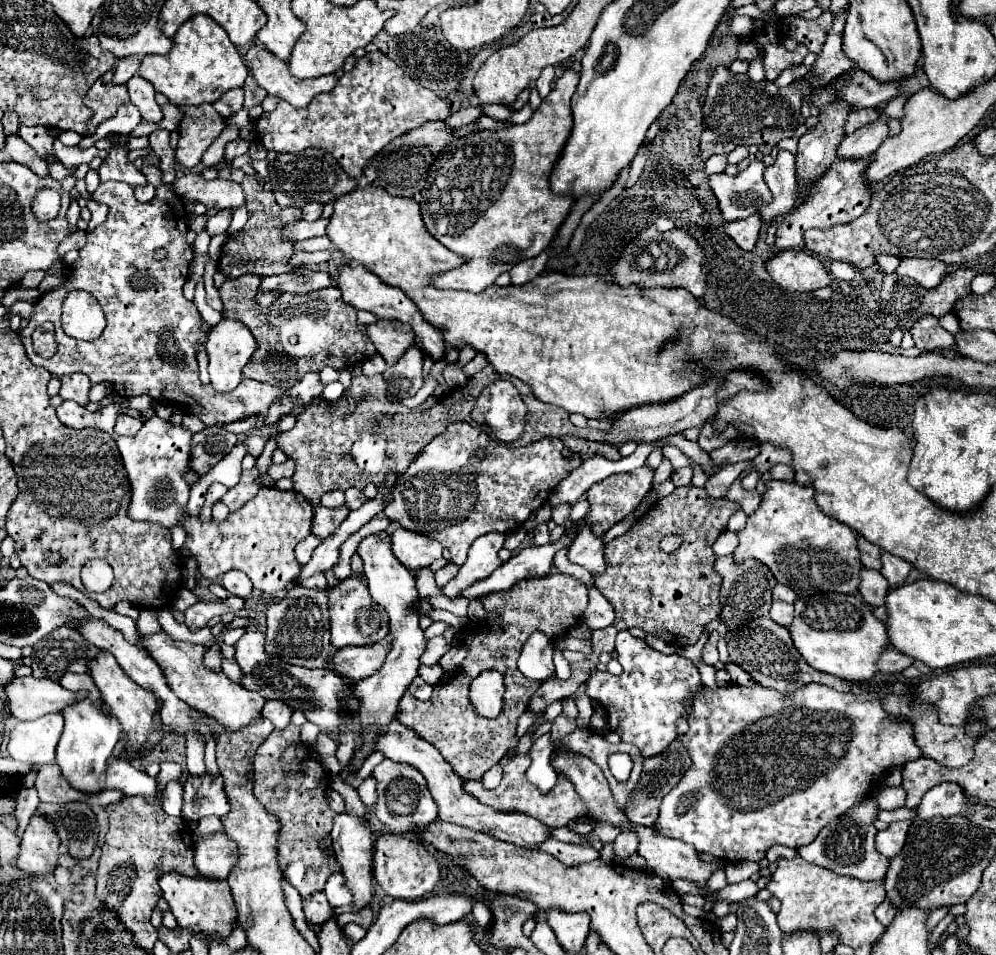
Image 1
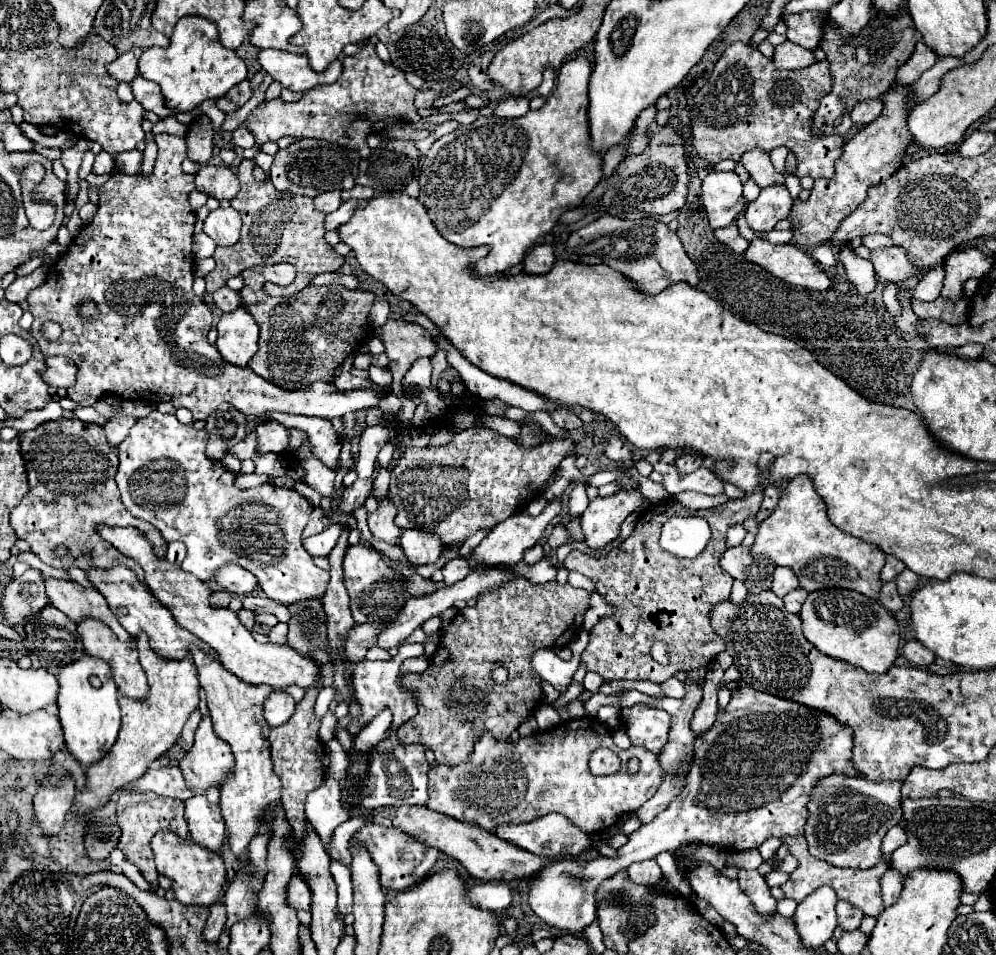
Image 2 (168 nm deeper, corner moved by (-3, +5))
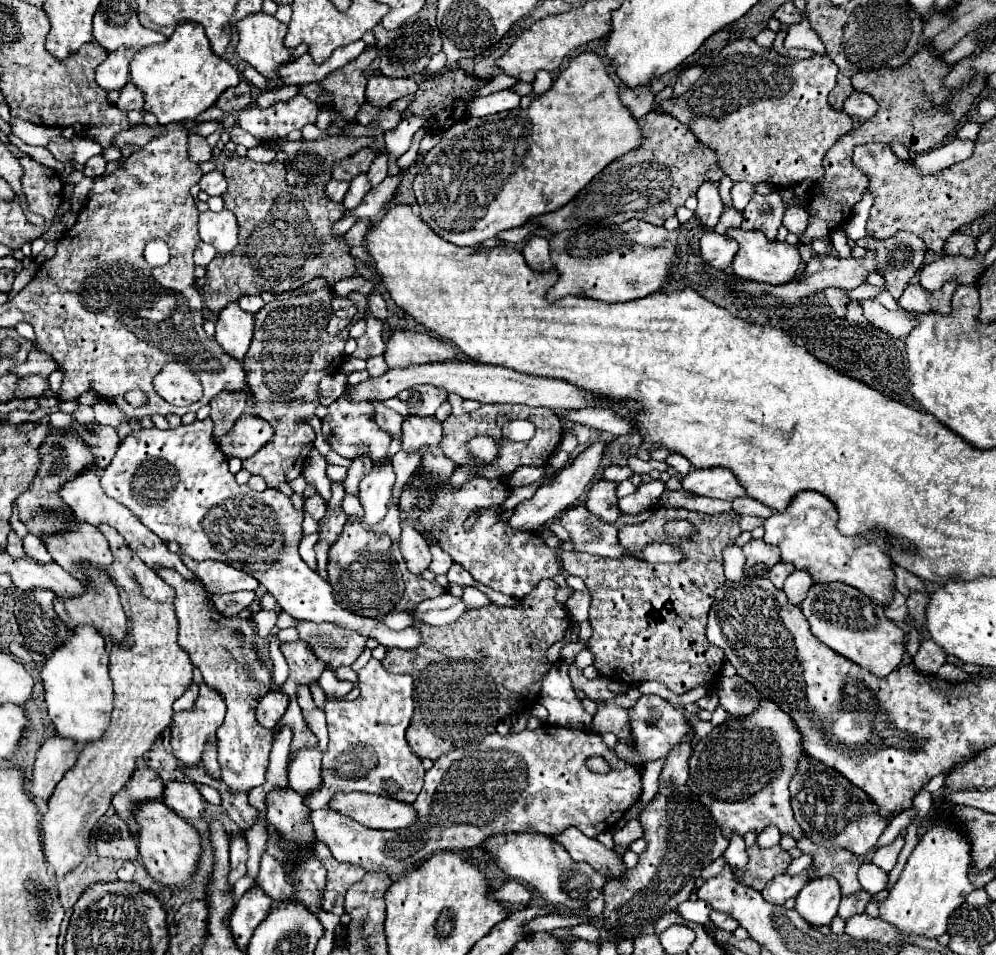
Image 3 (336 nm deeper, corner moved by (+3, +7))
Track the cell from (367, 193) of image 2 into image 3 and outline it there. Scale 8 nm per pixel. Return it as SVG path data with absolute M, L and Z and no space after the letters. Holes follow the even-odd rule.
M380 150L378 156L376 156L376 164L372 164L370 172L368 172L368 180L372 182L372 186L380 184L388 174L386 174L386 160L388 160L388 154L386 150Z

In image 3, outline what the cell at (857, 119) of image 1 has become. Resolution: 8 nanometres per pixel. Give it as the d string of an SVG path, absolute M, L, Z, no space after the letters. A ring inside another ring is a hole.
M852 92L852 96L844 102L844 112L850 112L852 118L868 120L878 112L878 102L864 92Z

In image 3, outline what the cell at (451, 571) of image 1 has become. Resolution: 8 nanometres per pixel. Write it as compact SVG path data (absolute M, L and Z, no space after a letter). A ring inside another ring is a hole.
M452 564L450 572L446 574L450 584L460 584L460 586L476 586L476 580L470 576L470 572L466 572L462 566Z

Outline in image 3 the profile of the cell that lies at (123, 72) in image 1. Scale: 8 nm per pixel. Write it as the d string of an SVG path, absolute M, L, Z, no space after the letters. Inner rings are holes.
M120 48L116 52L110 52L108 58L96 68L96 84L102 86L106 92L122 90L124 84L130 80L128 64L134 54L134 48Z

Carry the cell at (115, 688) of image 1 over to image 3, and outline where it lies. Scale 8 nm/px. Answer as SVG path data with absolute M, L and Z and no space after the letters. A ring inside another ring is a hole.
M90 568L90 586L86 586L86 596L74 596L74 600L58 600L56 596L54 610L68 628L74 628L80 624L92 624L106 638L122 640L126 636L128 624L118 598L118 588L112 584L110 576L102 576L102 572L94 572L94 568Z

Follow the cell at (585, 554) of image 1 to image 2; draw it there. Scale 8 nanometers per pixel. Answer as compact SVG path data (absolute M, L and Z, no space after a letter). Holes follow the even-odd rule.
M640 490L594 498L580 516L584 544L590 550L604 550L620 534L620 524L642 504L644 496Z

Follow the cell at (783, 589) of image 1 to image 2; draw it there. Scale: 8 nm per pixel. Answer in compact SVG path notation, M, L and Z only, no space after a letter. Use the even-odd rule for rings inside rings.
M776 568L774 570L774 584L772 584L772 592L778 598L784 598L788 592L798 588L798 578L790 568Z

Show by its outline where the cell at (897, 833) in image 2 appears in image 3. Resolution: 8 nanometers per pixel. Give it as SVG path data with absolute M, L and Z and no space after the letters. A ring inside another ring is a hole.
M898 836L894 844L884 846L884 848L878 848L878 850L872 854L872 862L874 862L878 868L882 868L886 874L890 874L890 870L892 870L892 868L896 866L896 862L898 862L898 854L900 854L902 846L904 846L904 838Z

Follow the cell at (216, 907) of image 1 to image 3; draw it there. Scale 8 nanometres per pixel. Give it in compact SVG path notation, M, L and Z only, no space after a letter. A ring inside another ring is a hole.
M148 800L148 802L136 804L134 824L136 824L136 834L140 842L138 848L140 848L140 856L146 872L156 882L166 886L188 884L200 856L200 836L194 830L194 826L182 820L170 808L166 808L166 804L160 800Z

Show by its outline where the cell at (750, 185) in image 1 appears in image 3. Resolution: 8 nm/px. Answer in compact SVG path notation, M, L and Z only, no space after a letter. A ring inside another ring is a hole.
M704 182L700 186L700 190L696 192L696 198L698 198L696 216L702 218L702 222L708 230L712 230L724 212L724 204L722 204L722 198L718 194L718 186L712 182Z

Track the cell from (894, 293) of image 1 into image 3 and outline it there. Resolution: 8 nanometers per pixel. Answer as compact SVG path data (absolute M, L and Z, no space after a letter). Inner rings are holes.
M954 234L946 242L944 252L948 256L974 256L976 254L976 238L970 234Z

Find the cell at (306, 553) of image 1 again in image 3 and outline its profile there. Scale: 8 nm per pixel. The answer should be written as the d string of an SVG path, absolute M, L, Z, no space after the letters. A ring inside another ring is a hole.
M314 494L314 496L306 498L306 506L304 506L304 510L310 512L316 520L320 520L320 518L324 516L324 512L326 512L326 504L324 504L324 500L322 500L320 494Z

